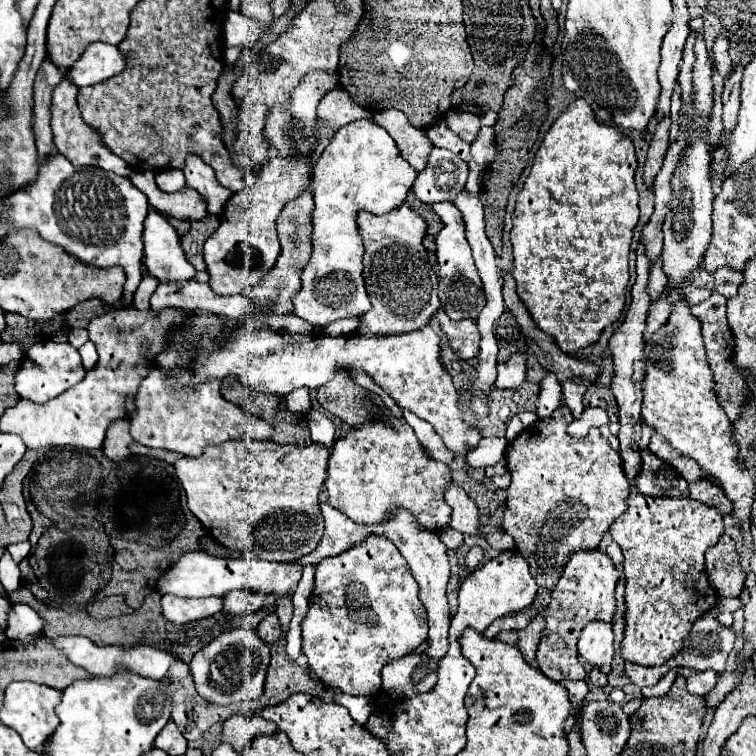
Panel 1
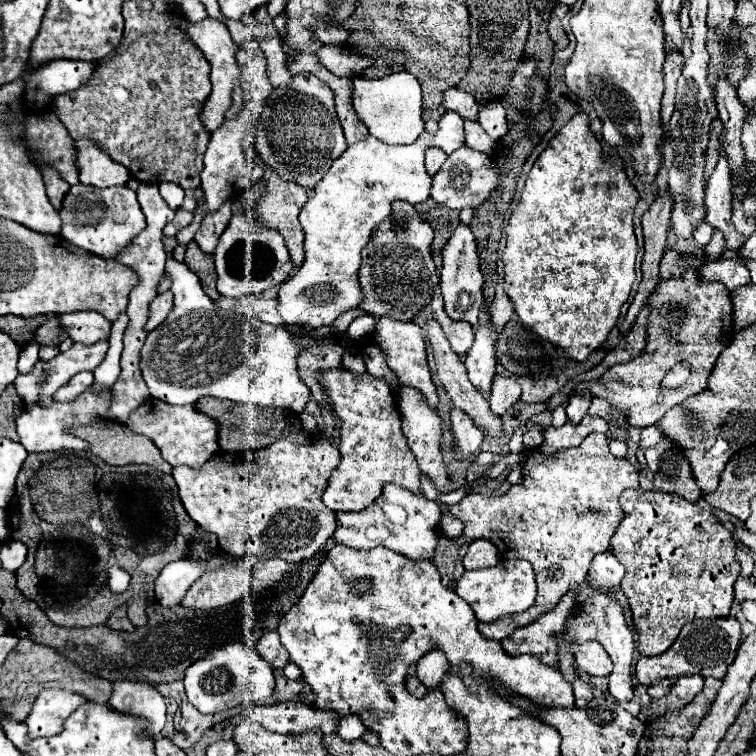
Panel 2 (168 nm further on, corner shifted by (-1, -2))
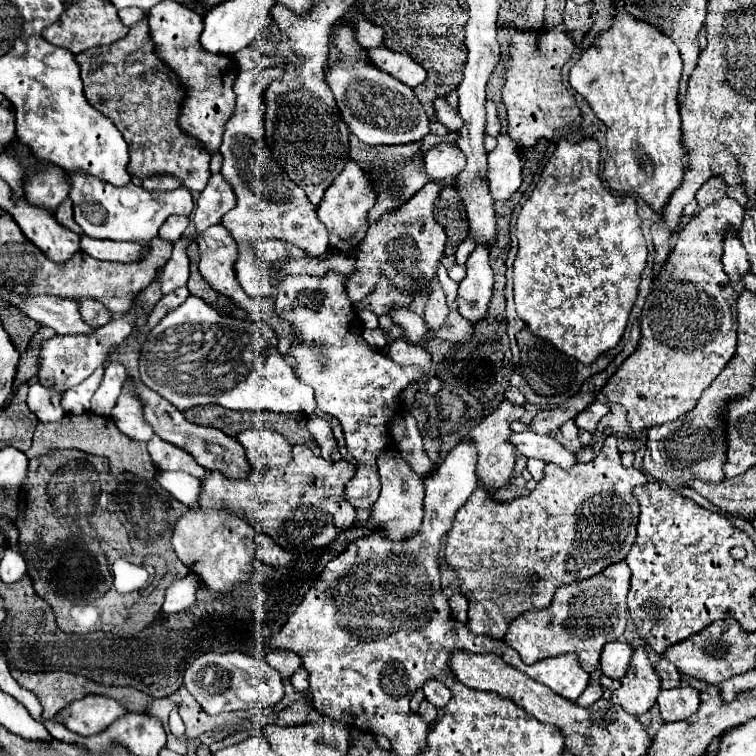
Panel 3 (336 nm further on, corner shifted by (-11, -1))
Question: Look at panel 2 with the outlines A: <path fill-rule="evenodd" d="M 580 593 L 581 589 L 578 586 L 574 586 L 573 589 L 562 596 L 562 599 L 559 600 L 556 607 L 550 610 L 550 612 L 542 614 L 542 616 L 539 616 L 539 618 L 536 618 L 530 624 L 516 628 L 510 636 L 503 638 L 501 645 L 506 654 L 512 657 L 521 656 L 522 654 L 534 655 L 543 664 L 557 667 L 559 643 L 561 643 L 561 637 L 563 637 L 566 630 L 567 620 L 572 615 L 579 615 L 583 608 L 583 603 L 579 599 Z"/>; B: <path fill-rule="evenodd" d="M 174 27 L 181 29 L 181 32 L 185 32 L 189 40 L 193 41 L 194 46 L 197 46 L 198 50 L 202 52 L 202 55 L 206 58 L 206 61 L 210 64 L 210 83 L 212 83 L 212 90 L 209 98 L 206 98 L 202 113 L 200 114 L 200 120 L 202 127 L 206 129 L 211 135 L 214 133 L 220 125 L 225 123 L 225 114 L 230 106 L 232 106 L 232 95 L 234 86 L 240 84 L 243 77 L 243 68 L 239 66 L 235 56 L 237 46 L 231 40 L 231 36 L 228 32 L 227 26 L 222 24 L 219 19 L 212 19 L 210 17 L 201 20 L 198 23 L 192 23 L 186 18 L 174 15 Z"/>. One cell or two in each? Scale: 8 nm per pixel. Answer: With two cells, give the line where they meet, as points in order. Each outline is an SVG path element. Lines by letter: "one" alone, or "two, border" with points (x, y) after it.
A: one
B: one

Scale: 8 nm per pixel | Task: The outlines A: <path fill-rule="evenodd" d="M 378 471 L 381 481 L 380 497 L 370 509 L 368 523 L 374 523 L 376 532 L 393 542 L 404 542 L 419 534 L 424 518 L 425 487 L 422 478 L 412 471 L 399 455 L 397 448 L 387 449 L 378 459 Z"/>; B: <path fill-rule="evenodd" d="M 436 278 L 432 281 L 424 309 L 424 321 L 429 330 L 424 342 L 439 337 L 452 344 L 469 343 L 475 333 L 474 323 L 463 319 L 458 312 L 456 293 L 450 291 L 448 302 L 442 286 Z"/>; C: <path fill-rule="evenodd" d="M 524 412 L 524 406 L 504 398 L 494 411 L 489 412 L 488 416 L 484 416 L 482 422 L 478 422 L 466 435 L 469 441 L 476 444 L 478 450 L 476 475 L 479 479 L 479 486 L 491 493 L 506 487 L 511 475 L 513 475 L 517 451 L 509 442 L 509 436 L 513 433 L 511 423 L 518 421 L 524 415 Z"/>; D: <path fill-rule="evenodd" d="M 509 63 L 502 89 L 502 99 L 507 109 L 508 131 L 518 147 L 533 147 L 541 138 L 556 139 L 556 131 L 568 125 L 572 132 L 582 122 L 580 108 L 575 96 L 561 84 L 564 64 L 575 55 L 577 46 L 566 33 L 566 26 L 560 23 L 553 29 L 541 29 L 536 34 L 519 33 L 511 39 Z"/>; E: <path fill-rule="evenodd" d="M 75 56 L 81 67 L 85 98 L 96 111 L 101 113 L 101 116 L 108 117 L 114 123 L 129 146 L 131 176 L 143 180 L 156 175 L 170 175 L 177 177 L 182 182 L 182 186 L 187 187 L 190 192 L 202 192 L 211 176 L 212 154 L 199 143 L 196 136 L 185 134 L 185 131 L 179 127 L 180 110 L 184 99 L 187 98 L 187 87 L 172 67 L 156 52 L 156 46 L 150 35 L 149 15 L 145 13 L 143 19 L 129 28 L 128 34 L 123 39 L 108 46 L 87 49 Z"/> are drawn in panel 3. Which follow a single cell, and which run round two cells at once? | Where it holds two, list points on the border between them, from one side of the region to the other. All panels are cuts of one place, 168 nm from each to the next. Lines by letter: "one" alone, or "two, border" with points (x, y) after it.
A: one
B: two, border (447, 302), (448, 316), (445, 324), (436, 330), (429, 330)
C: one
D: one
E: one

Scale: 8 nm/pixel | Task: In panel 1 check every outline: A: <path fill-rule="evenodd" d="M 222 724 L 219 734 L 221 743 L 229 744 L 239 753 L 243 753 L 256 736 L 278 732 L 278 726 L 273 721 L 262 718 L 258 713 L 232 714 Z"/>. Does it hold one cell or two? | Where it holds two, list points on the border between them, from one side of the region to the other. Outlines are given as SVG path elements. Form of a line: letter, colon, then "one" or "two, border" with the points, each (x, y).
A: one

